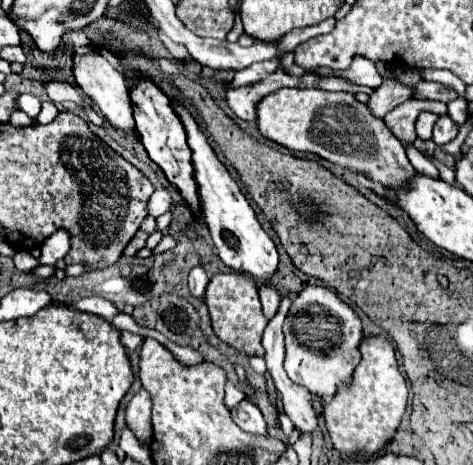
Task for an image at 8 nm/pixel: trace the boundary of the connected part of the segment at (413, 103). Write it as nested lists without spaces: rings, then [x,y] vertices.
[[[410,98],[397,106],[397,109],[389,111],[389,115],[385,115],[383,123],[389,125],[391,131],[393,131],[393,135],[401,141],[401,145],[407,147],[407,145],[413,145],[415,139],[417,139],[415,119],[417,119],[417,115],[423,110],[436,113],[439,117],[444,115],[441,113],[448,114],[447,105],[439,101]]]

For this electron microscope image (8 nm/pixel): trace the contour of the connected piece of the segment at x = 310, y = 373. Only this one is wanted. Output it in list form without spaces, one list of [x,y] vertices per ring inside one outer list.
[[[321,285],[305,287],[291,303],[283,323],[285,371],[291,381],[307,387],[313,395],[333,397],[341,383],[349,383],[361,353],[361,319],[333,291]]]

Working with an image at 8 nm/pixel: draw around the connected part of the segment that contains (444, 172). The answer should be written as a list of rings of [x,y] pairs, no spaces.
[[[428,155],[427,158],[439,169],[440,178],[451,185],[456,185],[455,172],[446,165],[438,161],[434,156]]]

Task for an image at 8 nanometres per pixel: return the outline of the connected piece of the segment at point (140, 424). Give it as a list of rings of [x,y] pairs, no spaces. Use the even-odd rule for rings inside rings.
[[[145,389],[137,391],[135,397],[129,401],[127,405],[127,425],[131,427],[131,431],[135,433],[135,437],[139,439],[141,445],[149,443],[149,439],[153,437],[153,429],[151,429],[151,399],[149,393]]]

